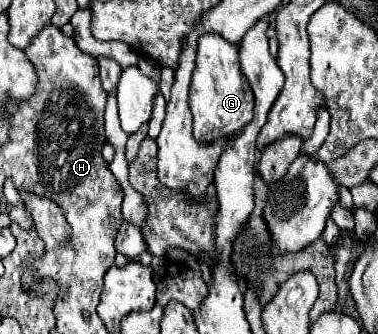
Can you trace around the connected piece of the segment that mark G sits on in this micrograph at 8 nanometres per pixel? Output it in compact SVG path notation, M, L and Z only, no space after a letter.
M203 34L197 48L197 68L191 80L191 112L193 112L193 138L211 144L219 138L229 138L253 118L253 92L247 78L241 74L239 48L225 42L217 34Z

